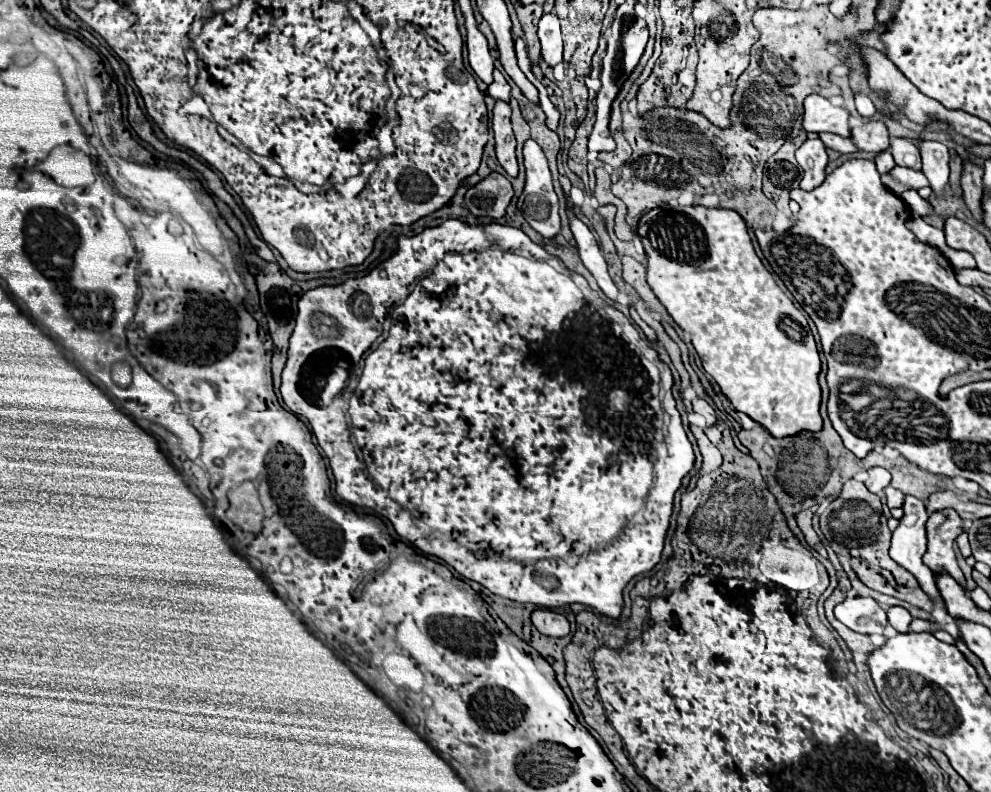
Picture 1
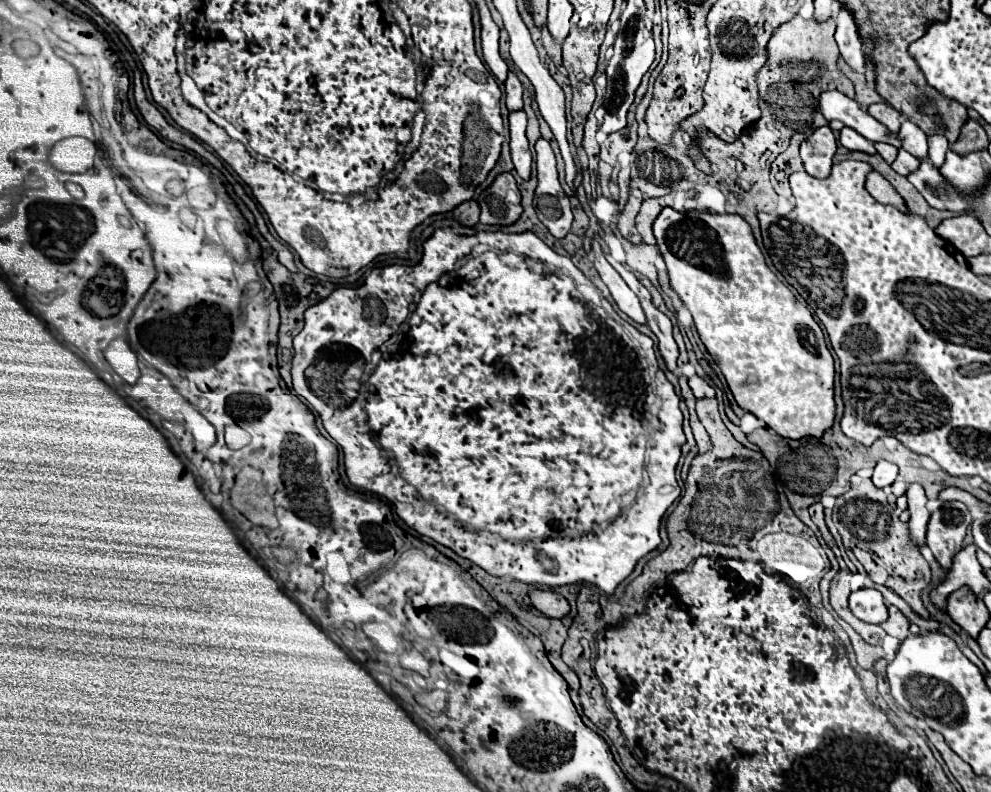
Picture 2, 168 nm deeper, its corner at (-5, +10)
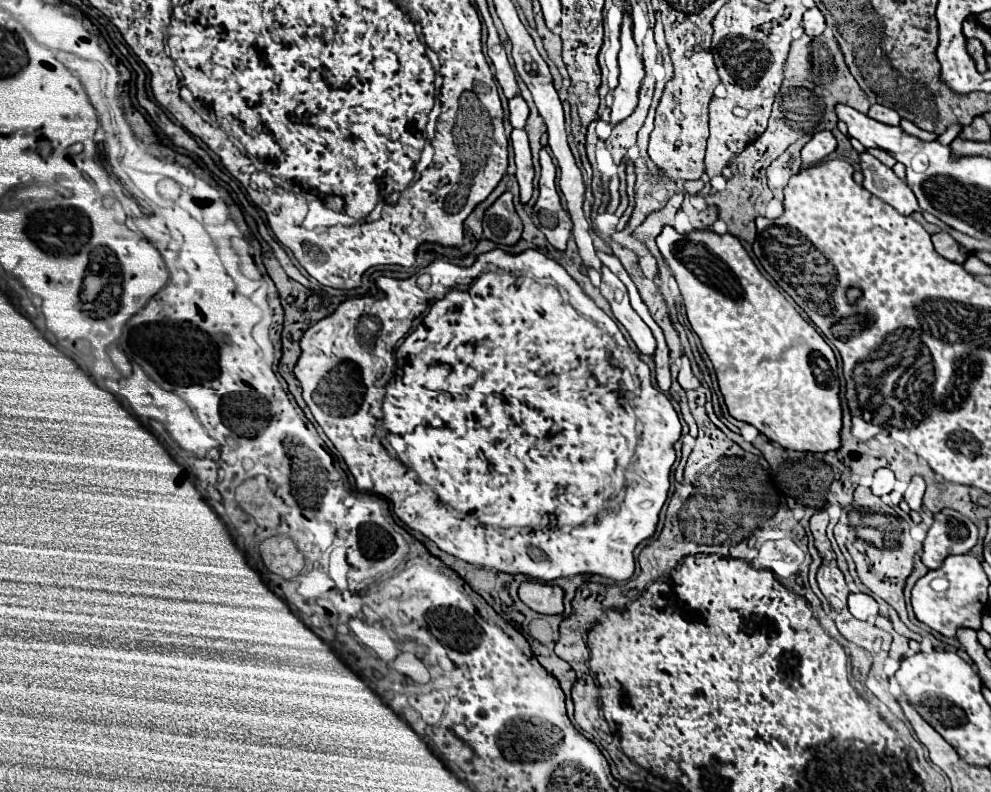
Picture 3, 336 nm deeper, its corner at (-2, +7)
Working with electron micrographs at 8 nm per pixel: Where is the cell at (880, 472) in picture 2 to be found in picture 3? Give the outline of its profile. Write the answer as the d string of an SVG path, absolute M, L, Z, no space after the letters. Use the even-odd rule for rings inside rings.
M878 469L874 473L874 483L872 483L872 493L882 497L888 495L894 489L894 473L890 469Z

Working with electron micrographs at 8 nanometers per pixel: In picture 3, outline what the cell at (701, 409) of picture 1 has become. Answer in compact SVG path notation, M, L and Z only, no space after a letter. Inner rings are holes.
M682 355L682 369L678 373L678 383L682 385L682 389L698 389L700 387L700 381L690 371L690 361L686 355Z

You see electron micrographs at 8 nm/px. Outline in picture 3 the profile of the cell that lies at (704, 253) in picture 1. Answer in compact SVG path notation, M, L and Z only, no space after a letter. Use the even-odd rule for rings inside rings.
M664 227L664 231L656 237L658 249L662 253L662 257L666 259L666 263L670 265L670 269L674 271L674 277L680 285L680 293L684 297L684 307L686 307L686 315L688 321L692 325L692 329L698 333L712 365L718 377L718 387L720 393L724 397L724 403L728 407L728 413L744 423L754 425L762 435L766 435L770 441L778 443L784 449L792 449L792 451L810 451L810 453L828 453L828 451L838 451L842 447L840 443L840 429L842 429L842 407L840 407L840 379L838 379L838 365L836 365L836 355L830 349L830 345L818 335L818 331L806 323L800 313L786 301L786 297L756 269L754 261L748 257L748 253L744 251L742 243L738 239L734 239L732 235L716 235L714 231L692 231L690 235L680 235L678 231L674 231L672 227Z

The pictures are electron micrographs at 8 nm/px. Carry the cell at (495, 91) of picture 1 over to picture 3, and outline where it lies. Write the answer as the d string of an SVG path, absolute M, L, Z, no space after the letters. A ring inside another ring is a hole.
M518 95L518 97L510 99L508 105L510 105L510 123L512 123L512 127L514 129L524 129L526 119L528 119L528 113L530 113L526 101Z

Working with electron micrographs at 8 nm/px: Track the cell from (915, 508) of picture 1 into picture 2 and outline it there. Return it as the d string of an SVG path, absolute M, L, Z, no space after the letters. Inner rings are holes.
M909 484L905 496L909 498L909 540L917 548L925 544L925 532L927 532L927 522L929 522L929 510L927 510L927 496L925 490L919 484Z

